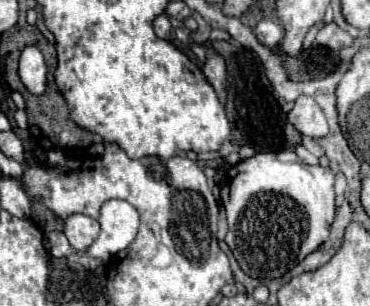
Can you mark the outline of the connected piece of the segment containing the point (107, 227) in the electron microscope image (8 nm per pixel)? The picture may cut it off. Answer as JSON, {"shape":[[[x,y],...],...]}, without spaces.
{"shape":[[[124,200],[104,202],[98,222],[102,226],[100,236],[86,254],[102,260],[110,260],[120,250],[126,250],[134,242],[140,226],[138,210]]]}

